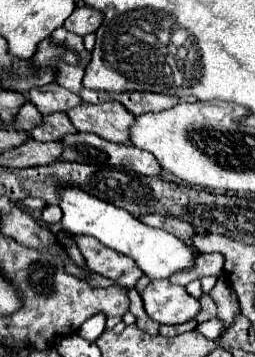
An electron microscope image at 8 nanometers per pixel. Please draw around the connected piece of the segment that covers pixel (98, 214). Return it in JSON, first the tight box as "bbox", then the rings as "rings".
{"bbox":[48,188,194,278],"rings":[[[62,188],[60,190],[60,208],[64,212],[62,220],[59,223],[48,225],[53,233],[68,230],[70,234],[94,236],[108,248],[114,248],[114,250],[134,258],[136,264],[140,266],[140,270],[150,278],[168,278],[170,274],[174,274],[178,270],[186,270],[194,264],[192,250],[182,240],[178,240],[176,236],[172,236],[164,230],[142,224],[130,212],[124,212],[124,208],[116,208],[114,204],[108,204],[96,196],[90,196],[84,190]]]}

